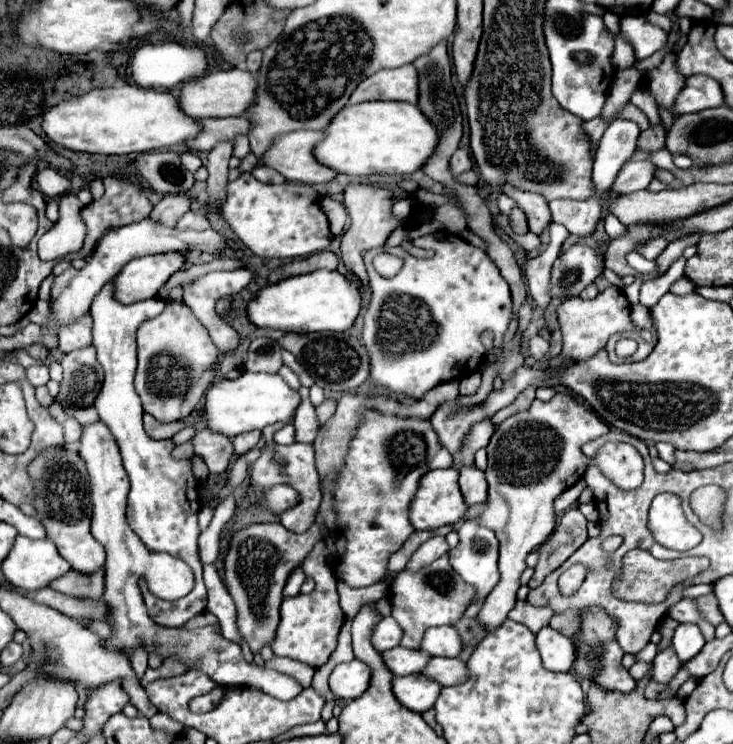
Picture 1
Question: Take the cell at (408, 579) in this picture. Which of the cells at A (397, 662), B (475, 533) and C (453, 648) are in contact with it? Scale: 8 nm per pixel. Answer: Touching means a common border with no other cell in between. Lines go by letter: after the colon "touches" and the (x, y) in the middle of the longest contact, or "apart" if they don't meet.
A: touches (408, 648)
B: touches (461, 578)
C: touches (433, 626)

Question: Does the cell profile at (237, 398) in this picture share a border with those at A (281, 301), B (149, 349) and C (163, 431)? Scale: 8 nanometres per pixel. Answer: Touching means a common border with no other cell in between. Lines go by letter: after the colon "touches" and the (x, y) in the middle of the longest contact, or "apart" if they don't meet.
A: apart
B: touches (206, 390)
C: apart

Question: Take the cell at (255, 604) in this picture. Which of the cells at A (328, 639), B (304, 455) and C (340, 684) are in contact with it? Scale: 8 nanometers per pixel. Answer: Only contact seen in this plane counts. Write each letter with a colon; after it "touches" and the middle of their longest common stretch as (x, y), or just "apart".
A: touches (279, 621)
B: touches (292, 530)
C: apart

